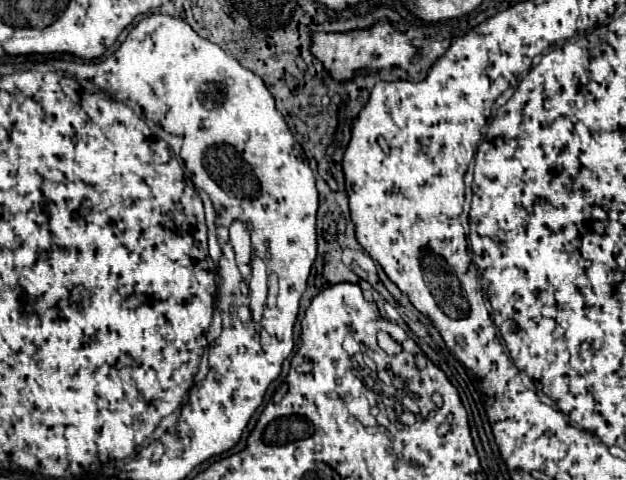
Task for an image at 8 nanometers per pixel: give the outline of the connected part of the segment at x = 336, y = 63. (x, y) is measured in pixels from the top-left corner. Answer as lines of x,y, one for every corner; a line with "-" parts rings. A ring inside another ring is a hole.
381,22
369,30
353,30
347,34
313,34
313,56
317,56
337,80
349,80
357,68
369,68
369,72
381,72
389,66
407,66
417,54
417,46
405,34
395,32
387,22

